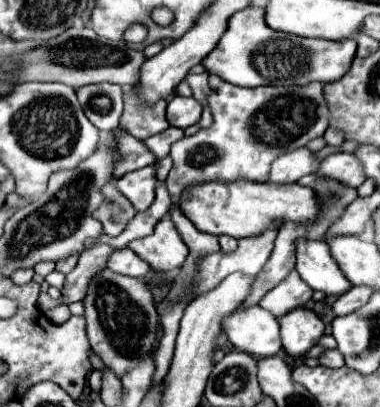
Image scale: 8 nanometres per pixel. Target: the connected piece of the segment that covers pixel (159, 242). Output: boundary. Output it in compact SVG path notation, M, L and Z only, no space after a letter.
M170 217L160 219L152 235L132 241L128 247L144 261L148 261L152 269L164 273L182 267L188 257L188 247Z

